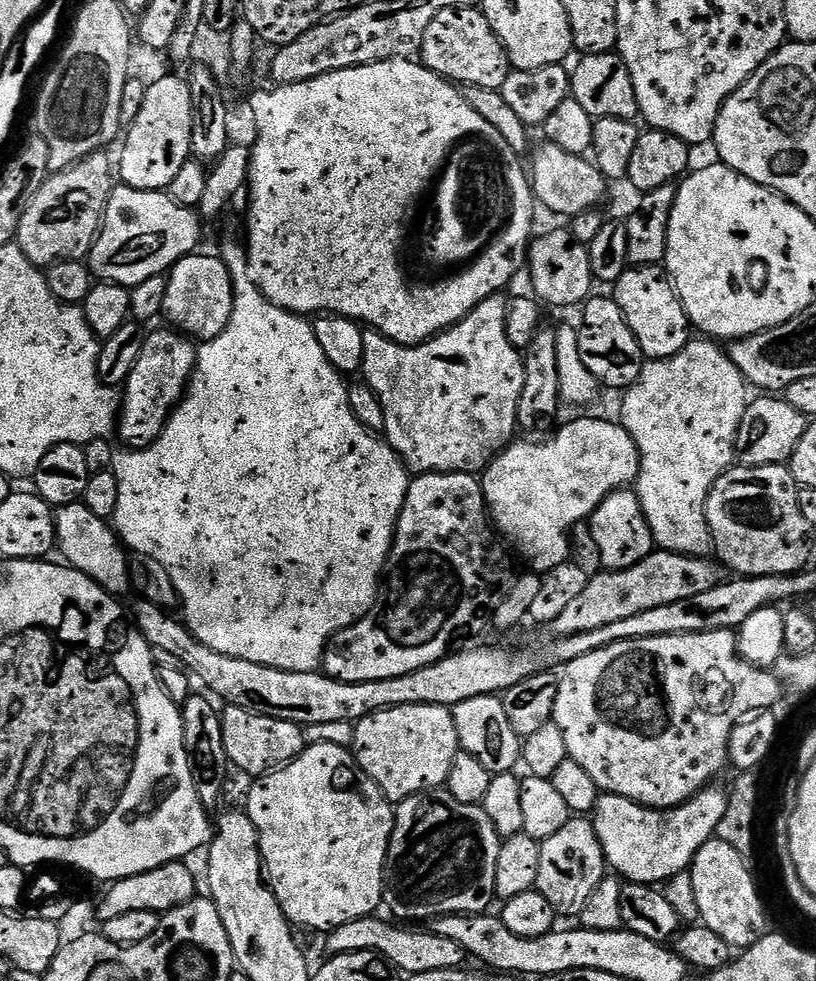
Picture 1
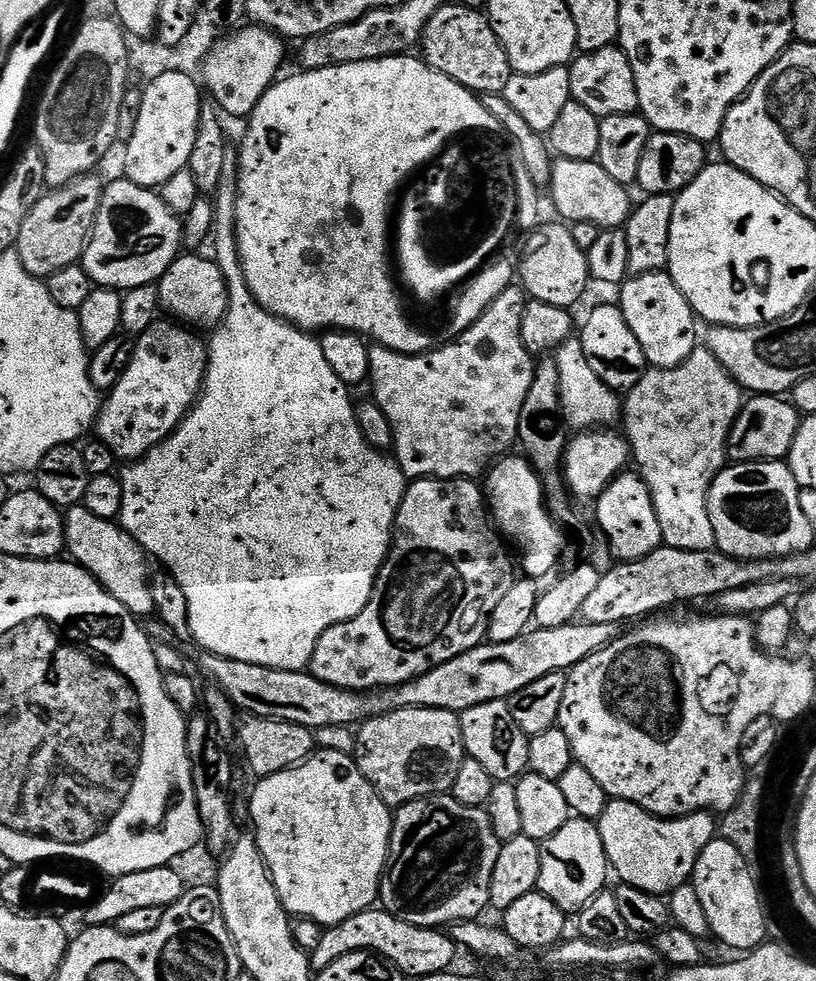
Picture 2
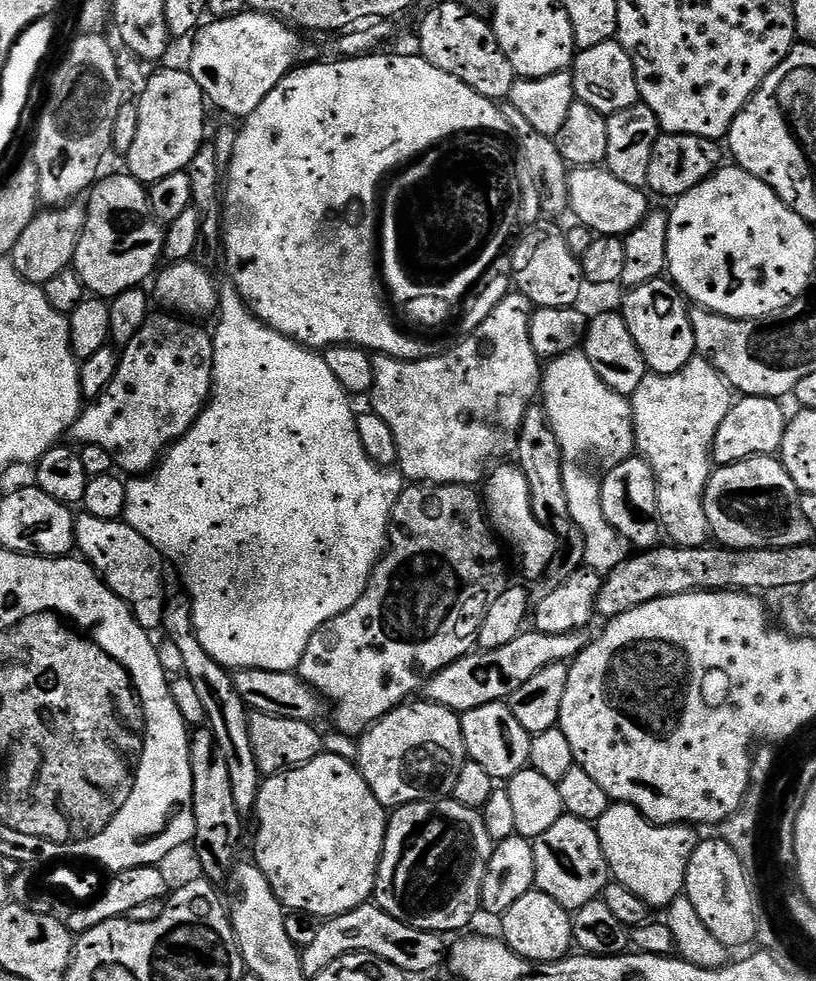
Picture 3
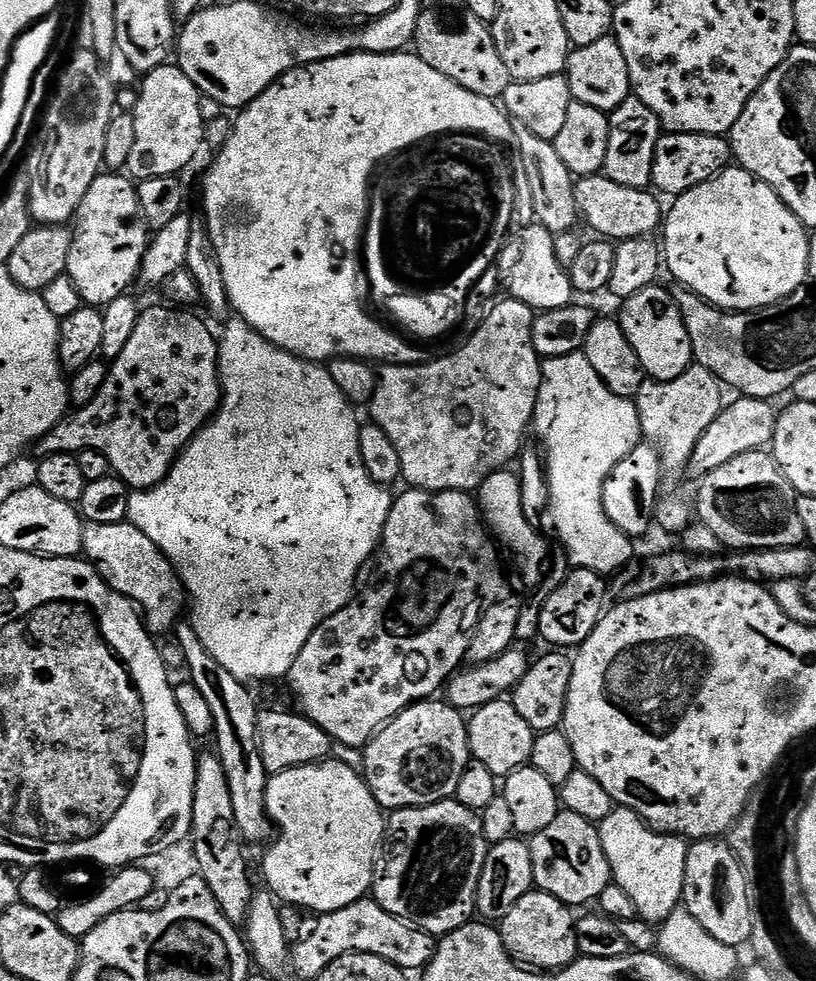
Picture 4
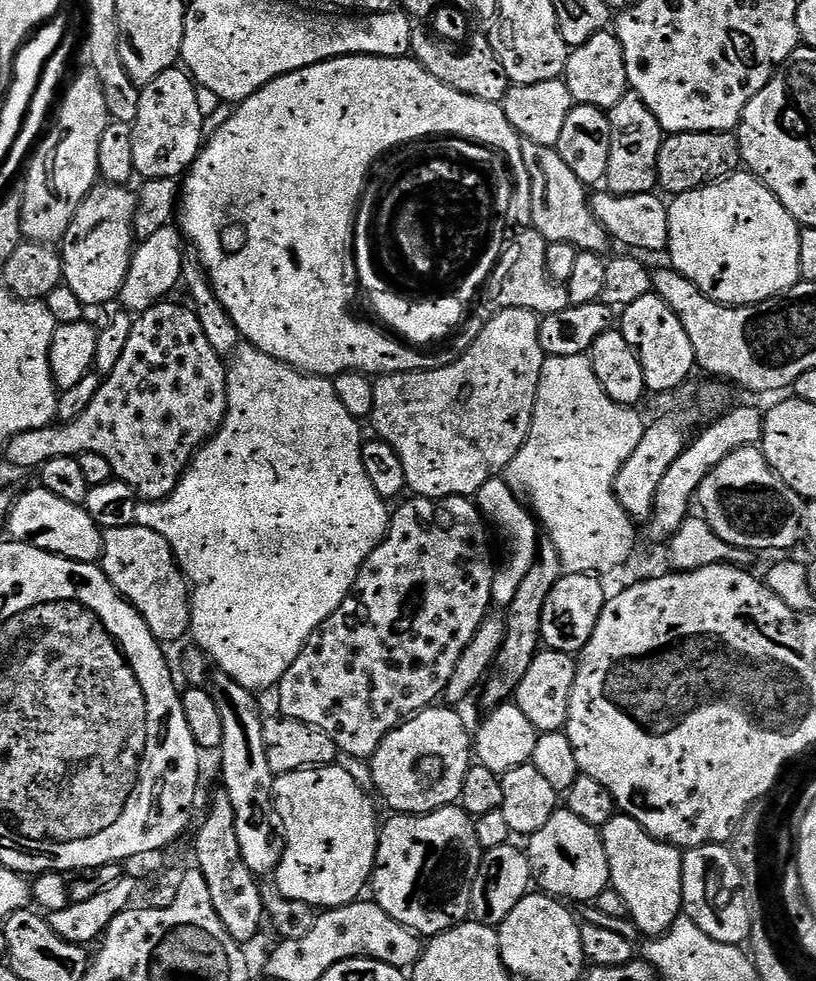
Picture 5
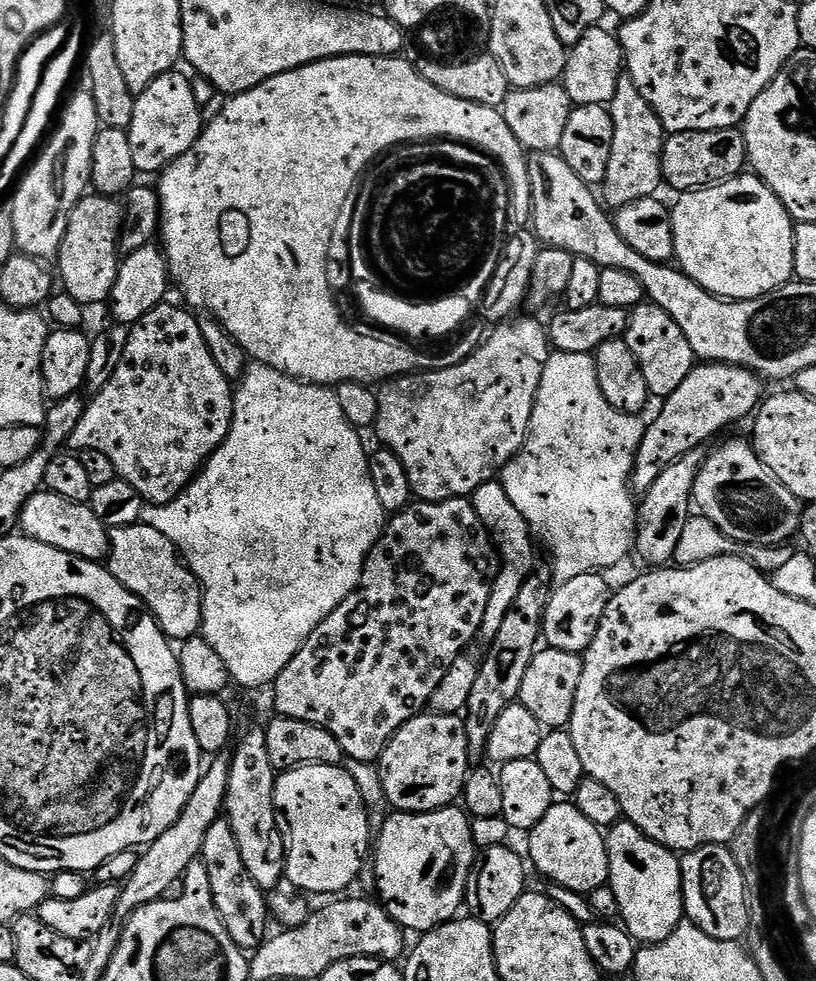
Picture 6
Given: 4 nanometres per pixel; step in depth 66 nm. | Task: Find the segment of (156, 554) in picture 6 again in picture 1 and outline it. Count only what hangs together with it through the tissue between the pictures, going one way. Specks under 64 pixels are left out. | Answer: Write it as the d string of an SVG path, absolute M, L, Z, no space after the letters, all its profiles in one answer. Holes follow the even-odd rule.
M82 502L62 504L55 509L56 542L58 552L71 567L86 574L100 588L105 588L113 596L123 597L127 588L133 587L130 552L116 535L115 527L109 521L90 514L90 510Z

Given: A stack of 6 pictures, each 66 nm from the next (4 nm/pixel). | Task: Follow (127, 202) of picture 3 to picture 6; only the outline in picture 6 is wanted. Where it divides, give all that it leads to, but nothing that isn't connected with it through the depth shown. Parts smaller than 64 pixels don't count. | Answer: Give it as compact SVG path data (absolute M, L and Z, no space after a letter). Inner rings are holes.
M99 194L84 195L70 214L58 257L58 276L64 279L63 291L78 303L91 306L103 300L105 303L111 297L114 278L120 269L120 227L123 221L123 207L113 197Z

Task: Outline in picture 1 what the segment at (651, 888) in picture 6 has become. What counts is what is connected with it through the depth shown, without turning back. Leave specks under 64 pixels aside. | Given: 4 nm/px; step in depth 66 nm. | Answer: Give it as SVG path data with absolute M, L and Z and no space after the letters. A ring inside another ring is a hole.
M716 787L705 788L677 808L663 810L648 808L621 796L601 795L591 821L607 867L627 883L653 886L663 885L687 873L698 850L702 850L705 842L716 836L718 822L722 822L722 814L726 814L729 793Z

